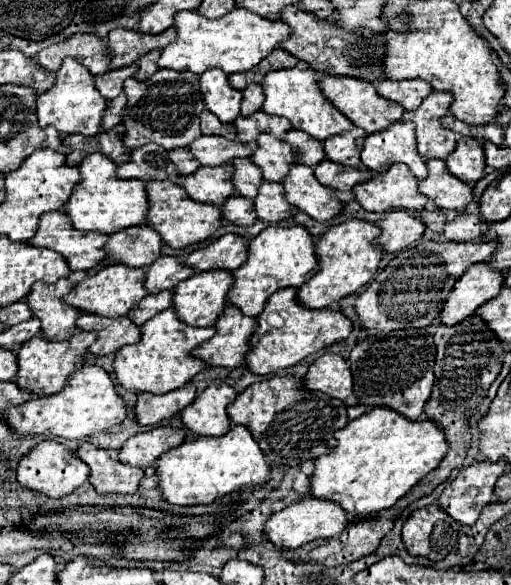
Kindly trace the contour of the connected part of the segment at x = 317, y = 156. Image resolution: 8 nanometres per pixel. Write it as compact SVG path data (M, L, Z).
M290 130L290 132L286 132L282 136L282 140L288 142L296 150L298 160L304 162L310 168L314 168L316 164L320 164L326 158L322 142L316 140L316 138L312 138L310 134L304 134L302 130Z

